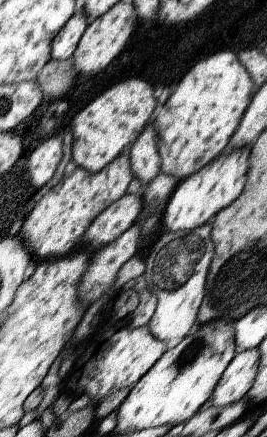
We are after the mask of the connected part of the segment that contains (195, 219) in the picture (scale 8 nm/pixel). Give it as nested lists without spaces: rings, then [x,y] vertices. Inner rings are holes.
[[[249,146],[241,148],[241,152],[236,150],[231,154],[223,154],[207,164],[202,170],[179,182],[162,213],[162,223],[168,232],[195,230],[195,228],[211,222],[214,216],[223,211],[223,208],[233,204],[241,196],[241,190],[247,182],[249,154],[251,154]]]

